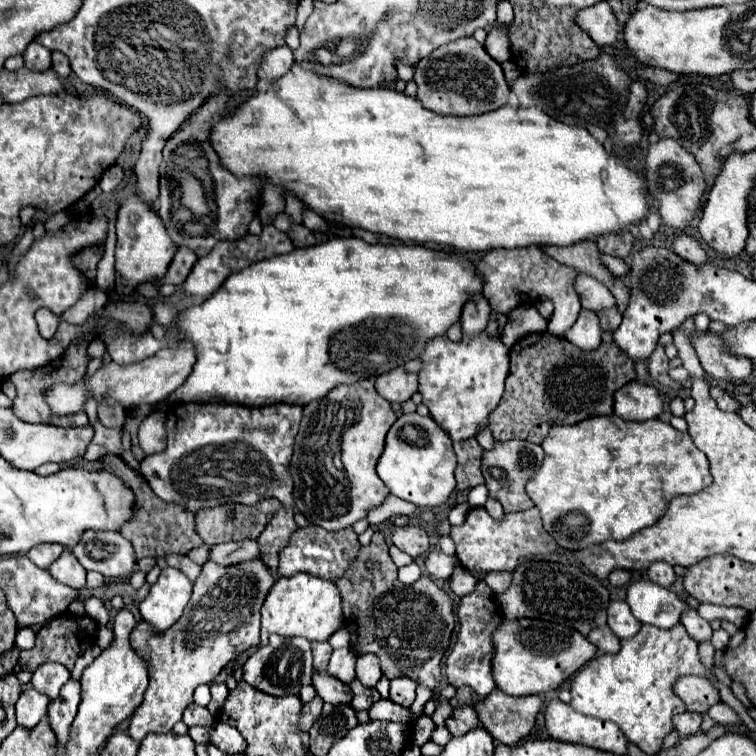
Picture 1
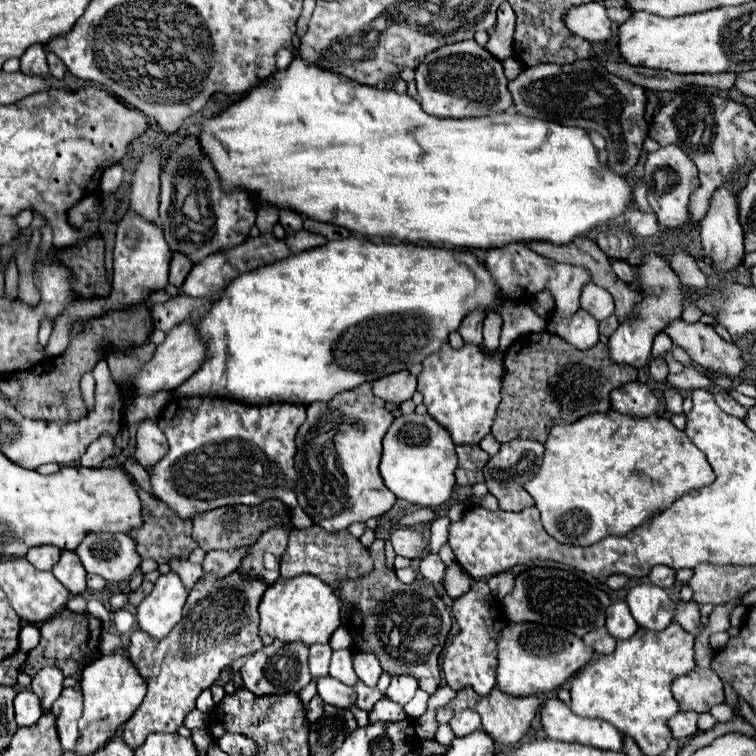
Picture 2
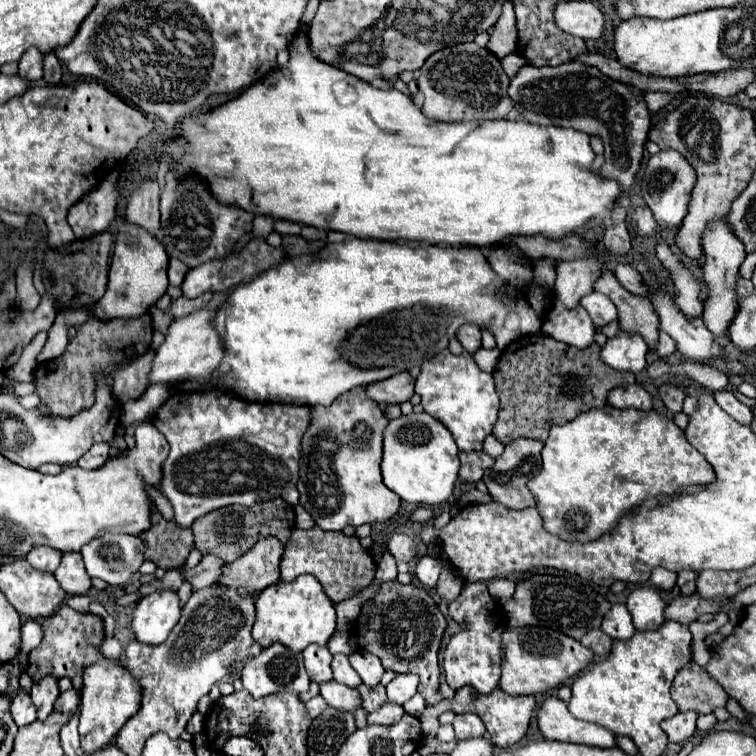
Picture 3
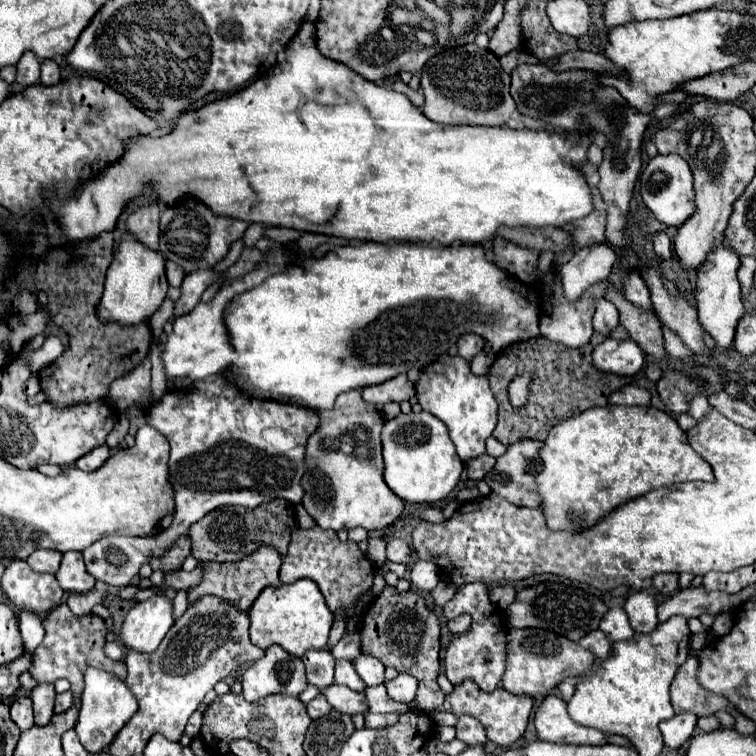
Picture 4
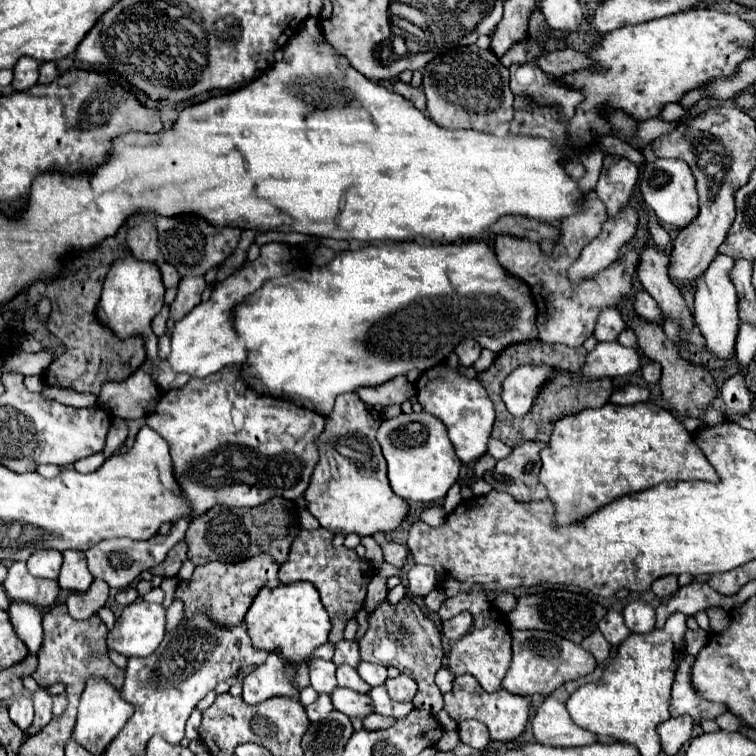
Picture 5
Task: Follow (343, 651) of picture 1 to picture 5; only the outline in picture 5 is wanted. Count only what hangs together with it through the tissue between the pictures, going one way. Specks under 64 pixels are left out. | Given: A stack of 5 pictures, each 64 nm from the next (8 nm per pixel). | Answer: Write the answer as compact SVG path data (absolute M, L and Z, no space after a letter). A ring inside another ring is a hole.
M346 664L338 666L336 670L336 678L338 678L338 684L342 688L350 688L354 692L362 692L362 694L368 694L372 688L358 676L358 672L354 668L348 668Z

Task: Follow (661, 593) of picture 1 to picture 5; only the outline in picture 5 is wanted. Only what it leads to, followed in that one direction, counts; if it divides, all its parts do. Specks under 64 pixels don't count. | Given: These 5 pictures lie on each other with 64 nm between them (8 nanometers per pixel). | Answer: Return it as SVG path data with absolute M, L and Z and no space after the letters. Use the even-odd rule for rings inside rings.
M642 600L630 602L624 612L624 624L630 628L630 632L638 632L638 634L646 634L650 630L654 630L656 624L656 614L654 608Z

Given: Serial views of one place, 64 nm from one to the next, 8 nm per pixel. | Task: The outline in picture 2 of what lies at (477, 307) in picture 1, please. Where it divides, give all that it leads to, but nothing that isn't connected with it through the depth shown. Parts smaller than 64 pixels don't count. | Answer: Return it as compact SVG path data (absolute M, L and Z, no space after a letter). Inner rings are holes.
M482 310L470 312L464 318L464 322L458 328L458 334L462 336L462 340L466 344L476 344L476 346L482 344L482 322L484 322L484 312Z

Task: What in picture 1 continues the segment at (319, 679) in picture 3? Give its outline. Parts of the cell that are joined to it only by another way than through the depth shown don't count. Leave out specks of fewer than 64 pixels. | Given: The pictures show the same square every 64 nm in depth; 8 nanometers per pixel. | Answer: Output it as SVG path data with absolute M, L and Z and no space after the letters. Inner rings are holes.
M312 642L312 654L314 654L314 670L326 672L328 660L332 654L332 648L328 642Z

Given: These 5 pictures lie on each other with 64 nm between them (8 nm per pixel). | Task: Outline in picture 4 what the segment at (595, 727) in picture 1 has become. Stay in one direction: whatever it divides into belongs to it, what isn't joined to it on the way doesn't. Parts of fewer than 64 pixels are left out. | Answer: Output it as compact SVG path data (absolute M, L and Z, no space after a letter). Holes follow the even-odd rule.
M550 694L538 706L534 714L536 734L544 742L554 744L606 744L606 734L596 732L594 728L584 728L566 712L566 702Z

